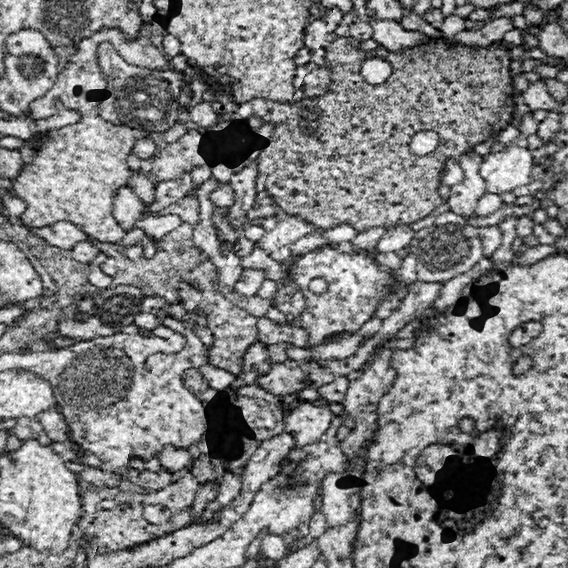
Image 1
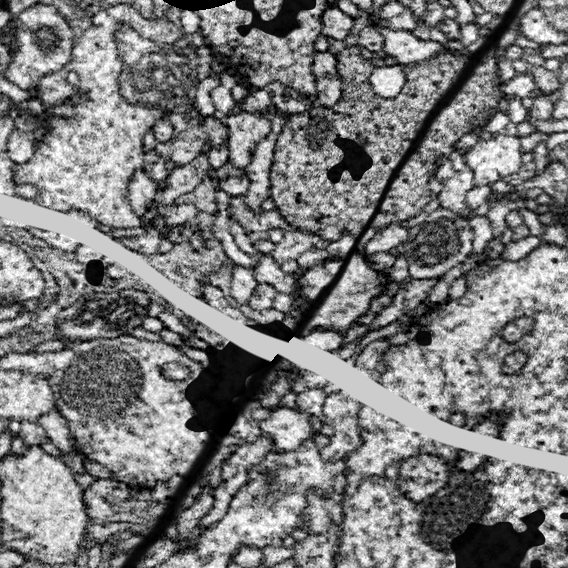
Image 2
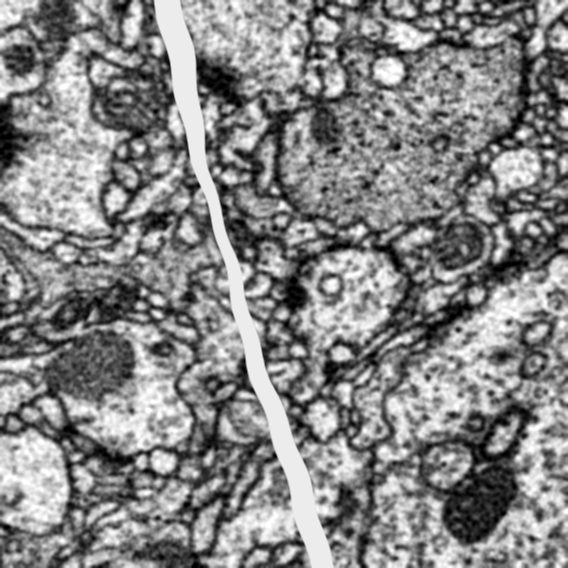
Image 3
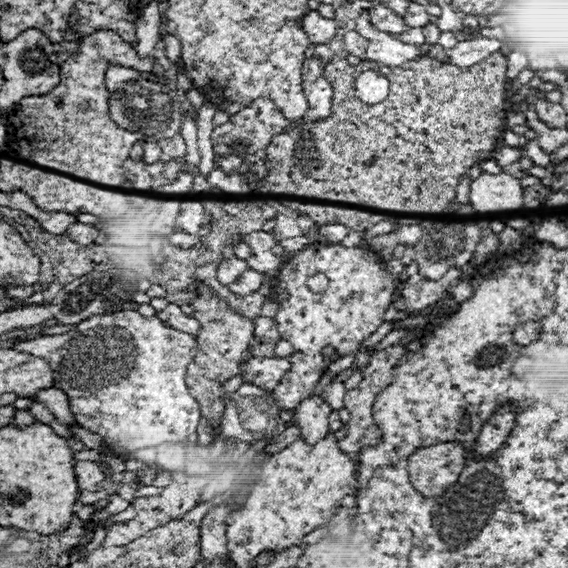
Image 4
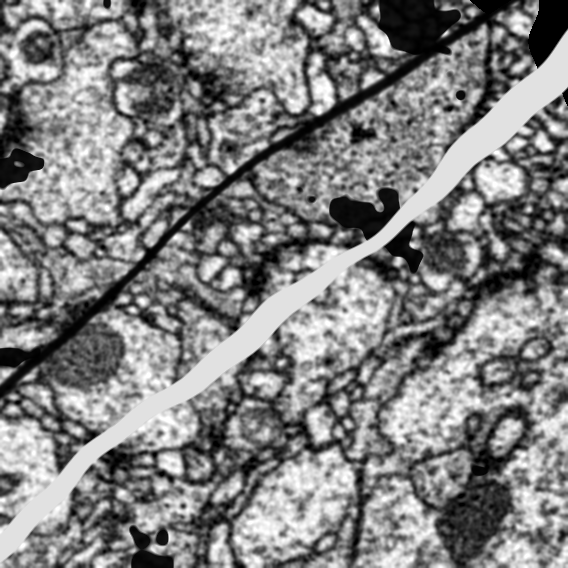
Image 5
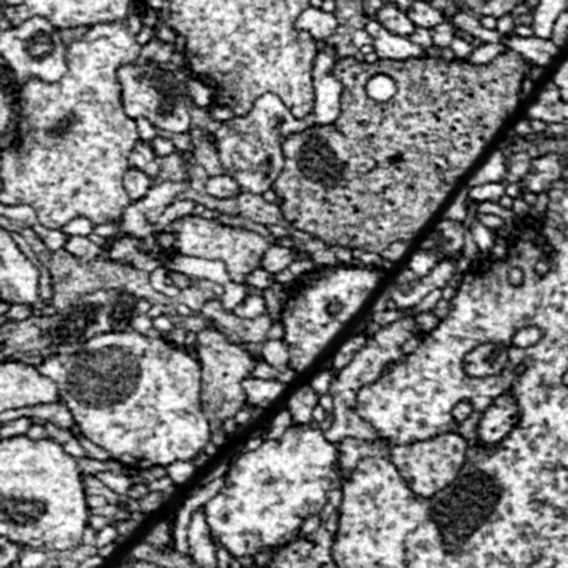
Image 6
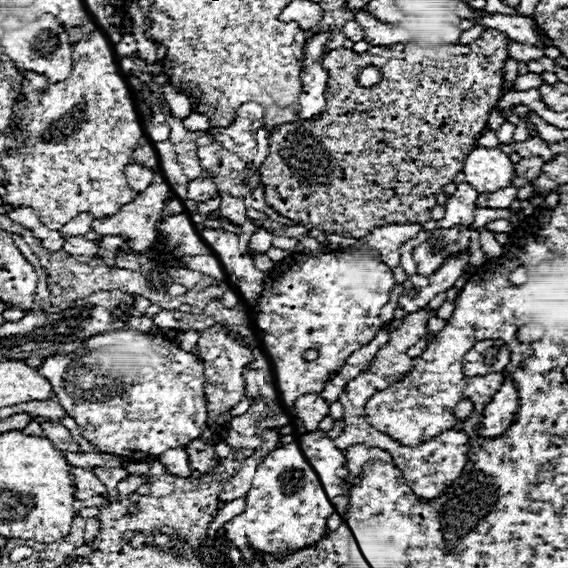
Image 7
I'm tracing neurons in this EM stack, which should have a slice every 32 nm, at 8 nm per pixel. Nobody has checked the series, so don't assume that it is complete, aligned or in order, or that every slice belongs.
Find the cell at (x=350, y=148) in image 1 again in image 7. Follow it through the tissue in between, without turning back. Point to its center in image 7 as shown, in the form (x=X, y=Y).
(x=379, y=156)

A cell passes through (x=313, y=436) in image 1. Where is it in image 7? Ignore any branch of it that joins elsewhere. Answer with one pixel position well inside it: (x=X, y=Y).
(x=312, y=409)

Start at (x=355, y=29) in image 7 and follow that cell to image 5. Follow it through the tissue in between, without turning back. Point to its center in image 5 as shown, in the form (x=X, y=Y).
(x=355, y=38)

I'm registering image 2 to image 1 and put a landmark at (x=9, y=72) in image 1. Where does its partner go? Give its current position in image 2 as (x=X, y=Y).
(x=24, y=47)

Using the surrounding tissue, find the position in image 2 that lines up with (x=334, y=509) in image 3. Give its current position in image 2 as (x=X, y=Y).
(x=303, y=519)

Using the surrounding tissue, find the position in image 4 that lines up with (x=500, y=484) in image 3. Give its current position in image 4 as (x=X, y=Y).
(x=488, y=488)

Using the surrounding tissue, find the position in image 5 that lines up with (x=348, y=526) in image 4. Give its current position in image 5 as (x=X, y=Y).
(x=355, y=534)

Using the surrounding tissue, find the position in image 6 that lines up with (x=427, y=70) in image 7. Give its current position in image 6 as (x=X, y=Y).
(x=440, y=85)

